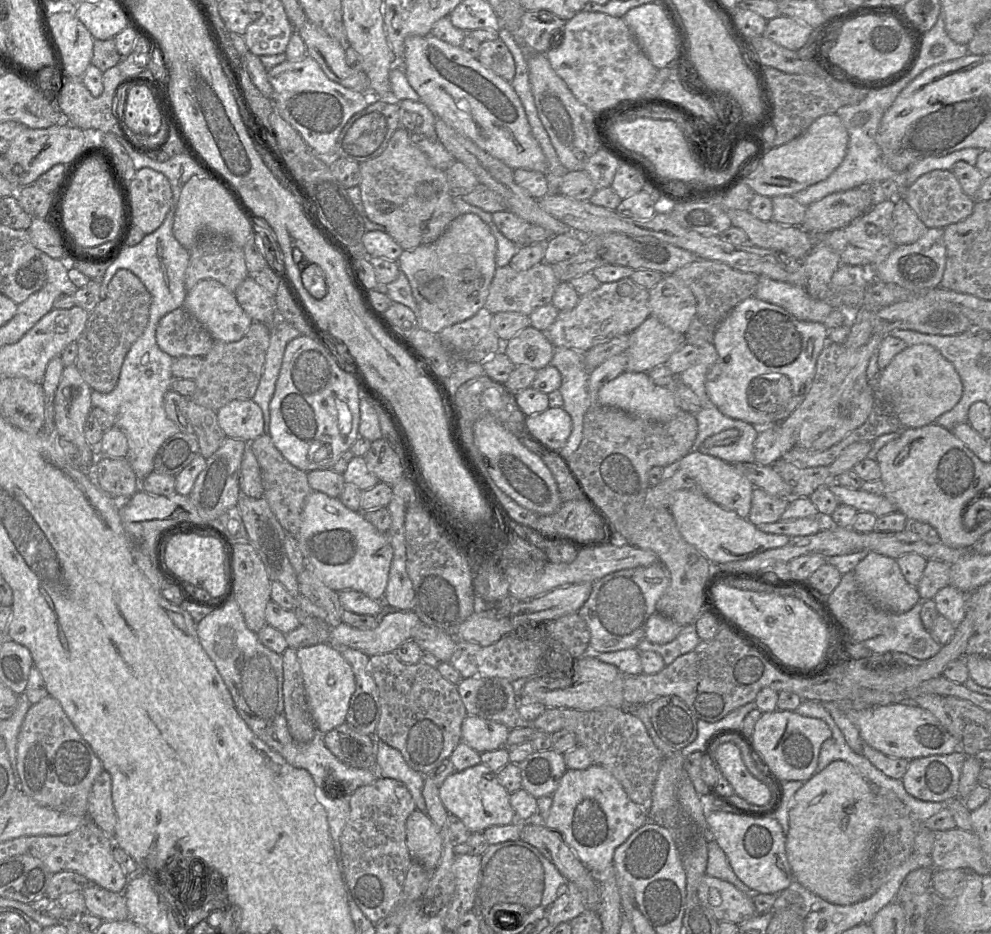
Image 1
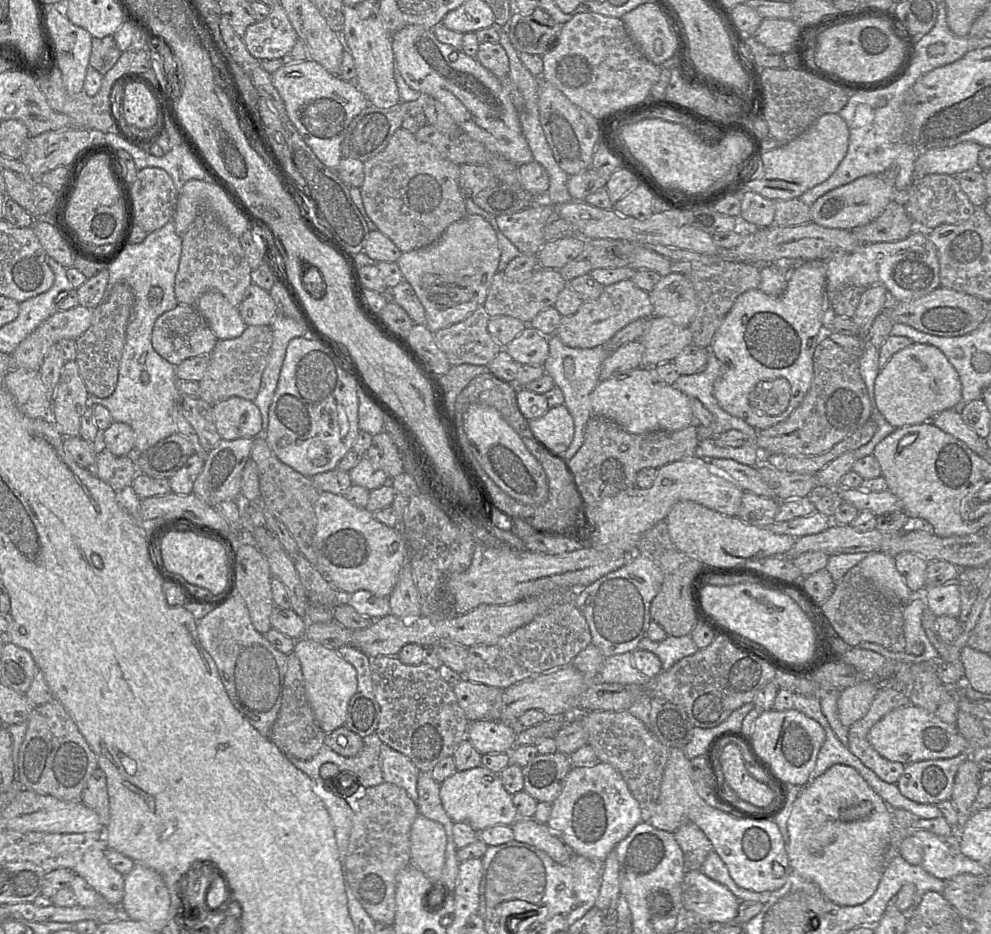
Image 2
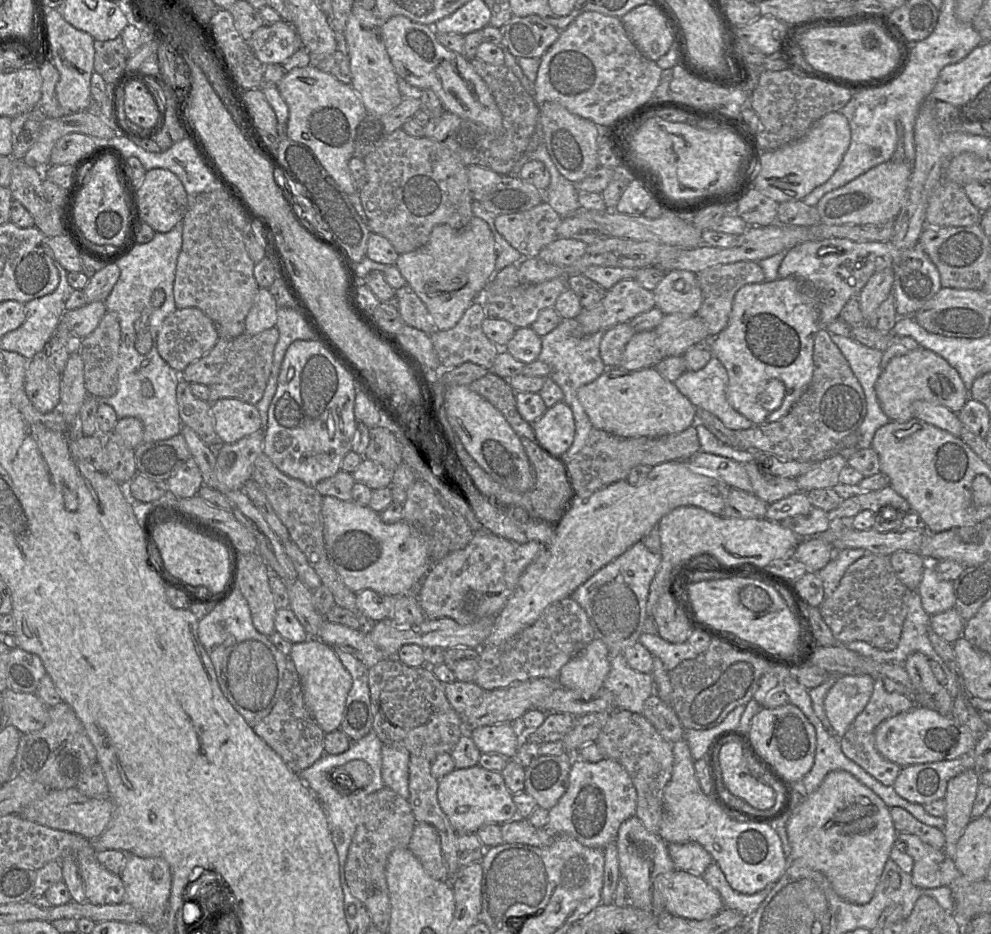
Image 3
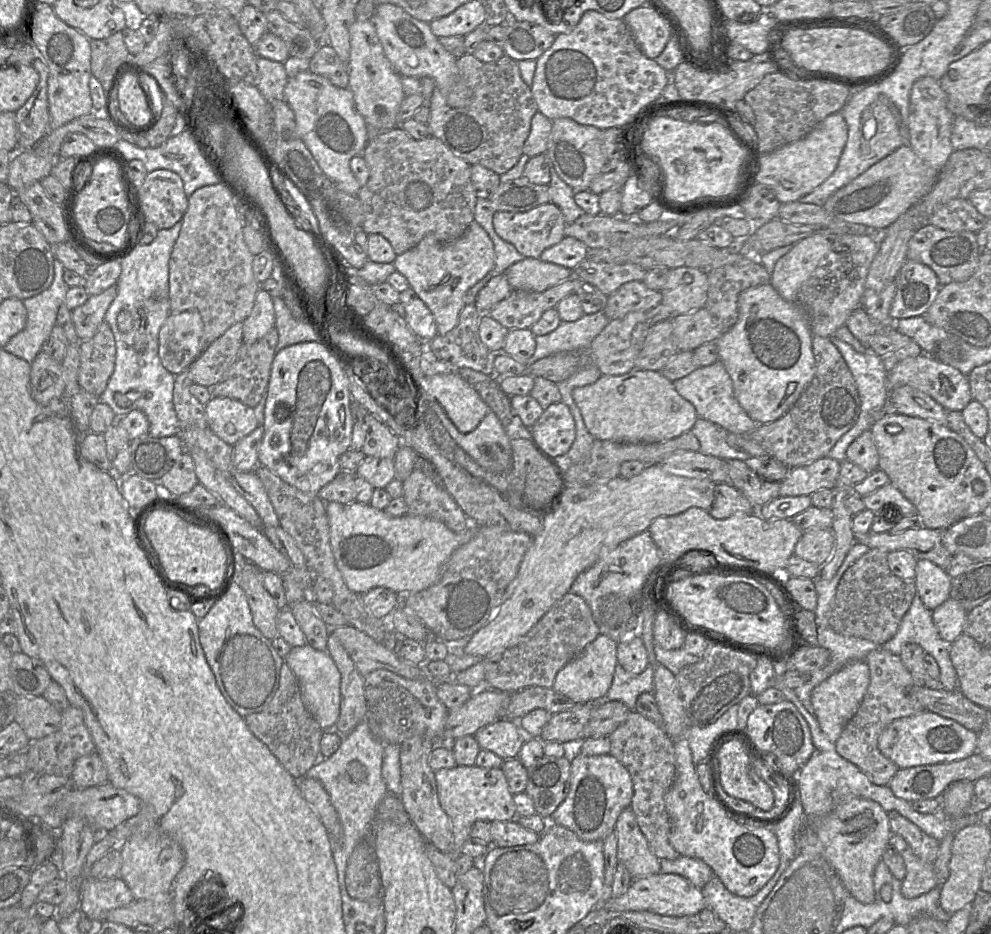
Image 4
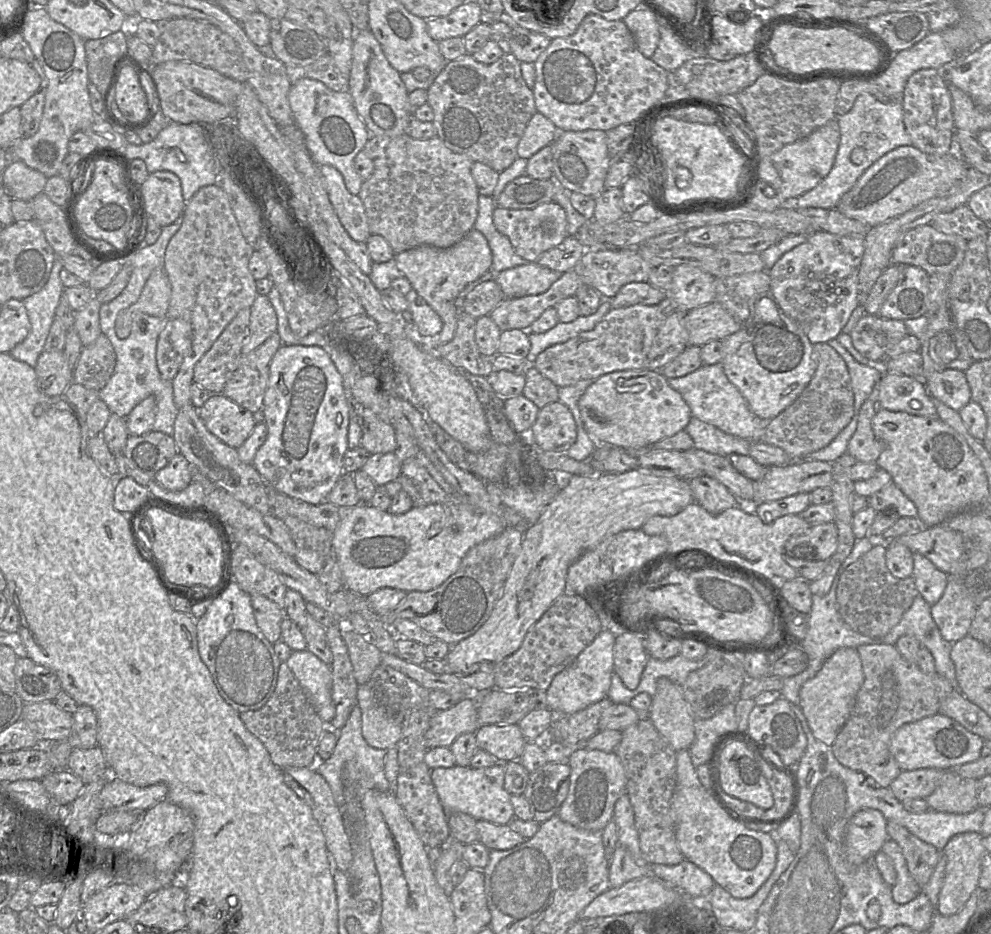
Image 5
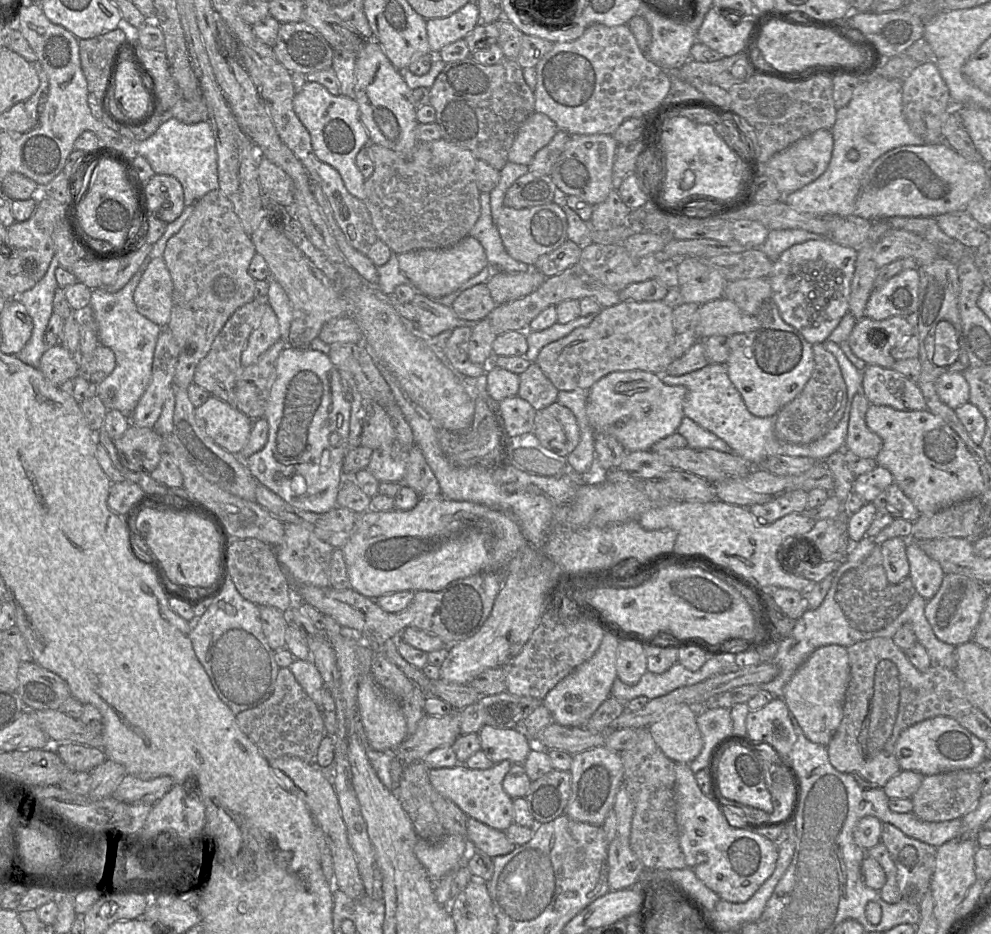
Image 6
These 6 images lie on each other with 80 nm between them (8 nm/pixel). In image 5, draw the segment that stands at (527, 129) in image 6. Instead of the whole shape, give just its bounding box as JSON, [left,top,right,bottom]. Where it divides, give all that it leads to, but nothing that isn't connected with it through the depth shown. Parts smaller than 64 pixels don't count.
[517,111,558,160]

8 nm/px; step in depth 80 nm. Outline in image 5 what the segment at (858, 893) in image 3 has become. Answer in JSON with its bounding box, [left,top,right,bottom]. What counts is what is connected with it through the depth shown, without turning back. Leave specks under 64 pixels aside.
[844,809,888,865]

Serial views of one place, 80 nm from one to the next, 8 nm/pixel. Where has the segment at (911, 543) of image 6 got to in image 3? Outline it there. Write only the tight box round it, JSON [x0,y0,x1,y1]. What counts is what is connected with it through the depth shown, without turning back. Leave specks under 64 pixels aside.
[916,563,955,616]

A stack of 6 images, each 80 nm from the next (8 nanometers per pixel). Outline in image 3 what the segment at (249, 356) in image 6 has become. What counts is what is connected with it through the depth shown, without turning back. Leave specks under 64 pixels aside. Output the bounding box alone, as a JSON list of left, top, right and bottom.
[244,288,278,335]

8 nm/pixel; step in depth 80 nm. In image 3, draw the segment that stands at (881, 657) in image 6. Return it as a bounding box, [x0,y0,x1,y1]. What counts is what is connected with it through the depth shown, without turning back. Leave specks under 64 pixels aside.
[839,679,915,786]

